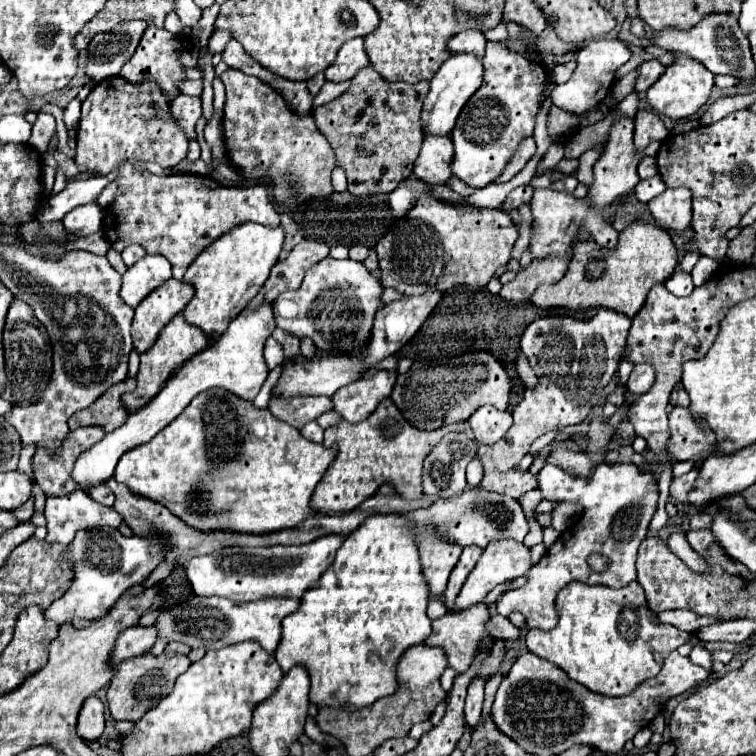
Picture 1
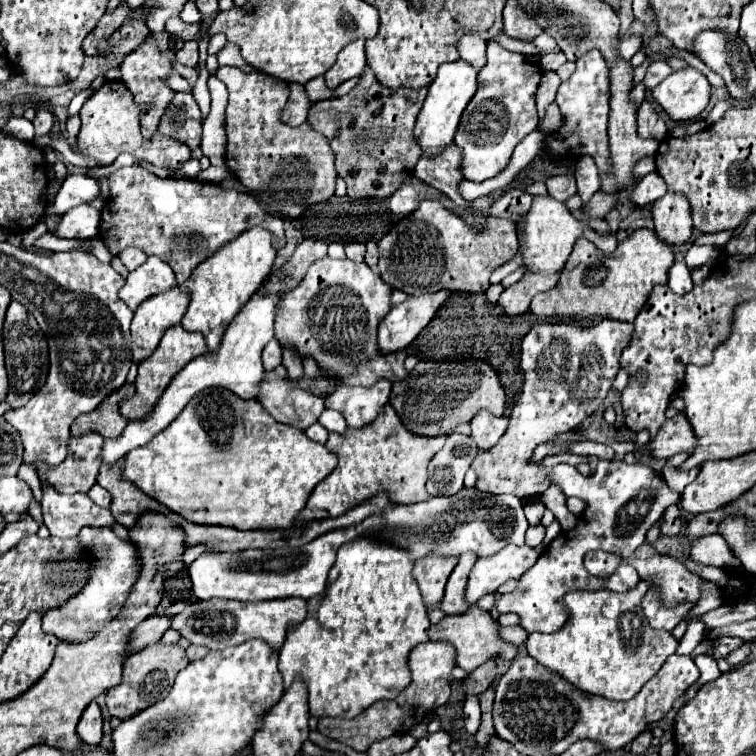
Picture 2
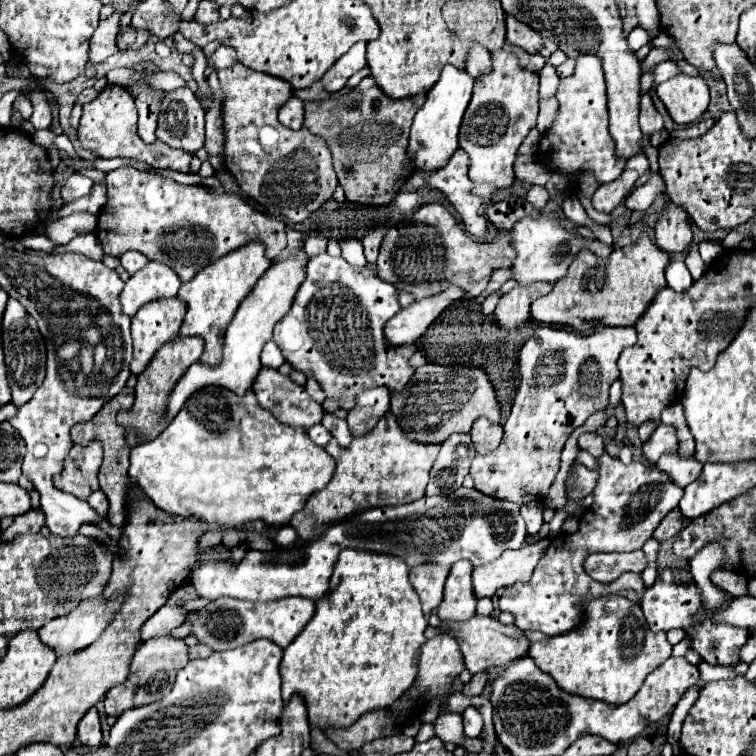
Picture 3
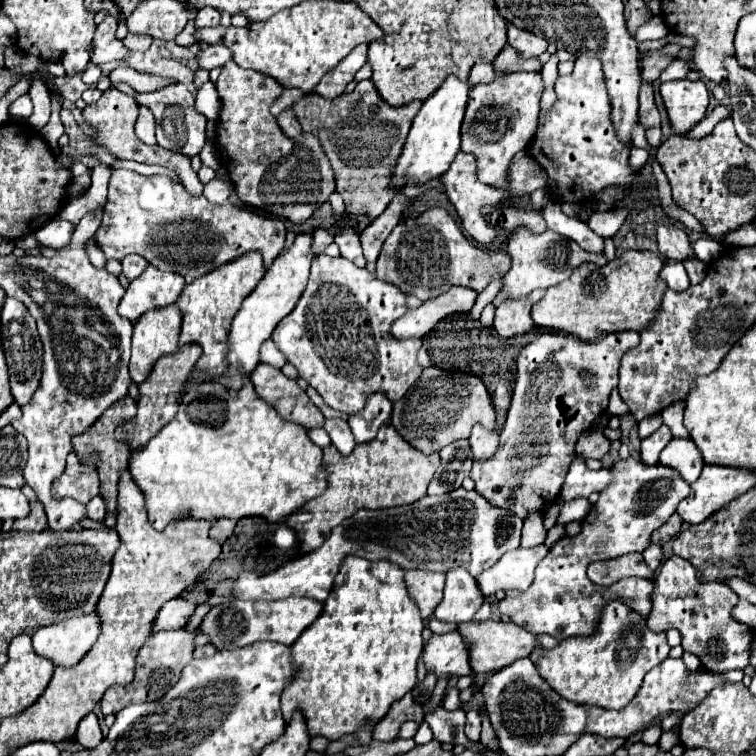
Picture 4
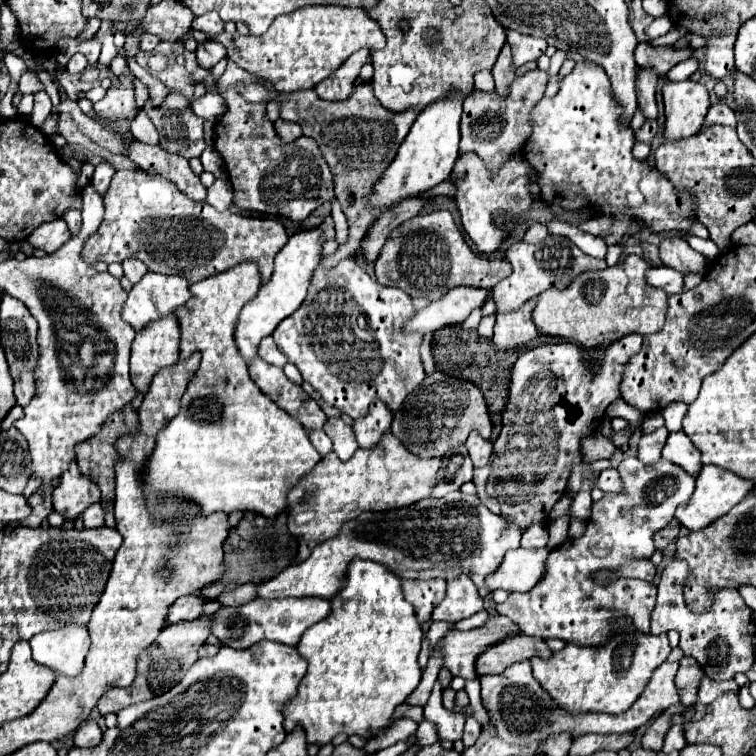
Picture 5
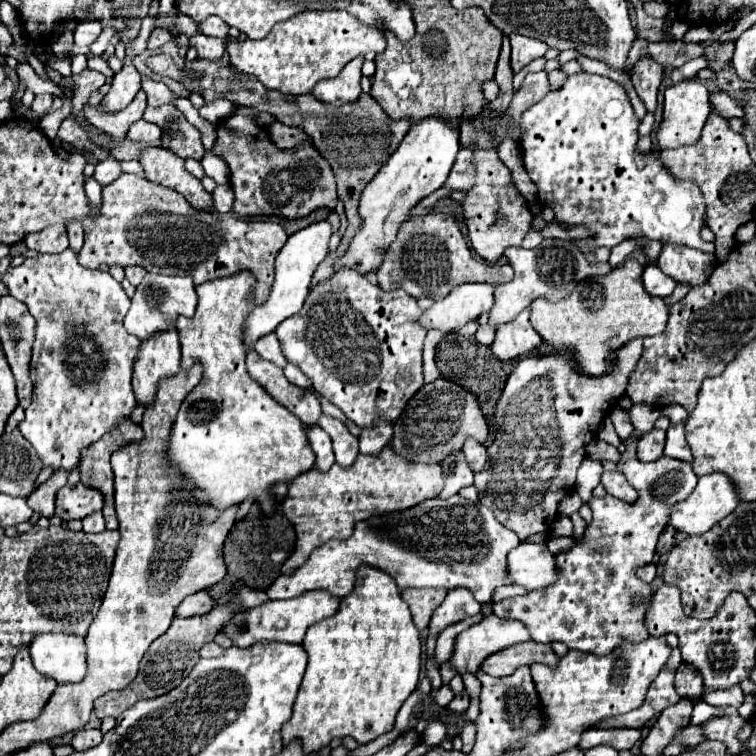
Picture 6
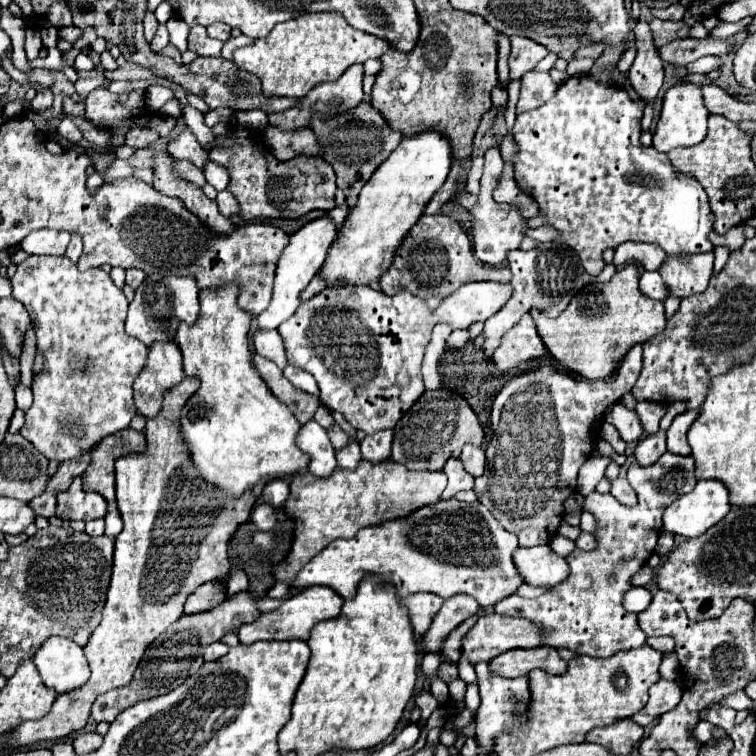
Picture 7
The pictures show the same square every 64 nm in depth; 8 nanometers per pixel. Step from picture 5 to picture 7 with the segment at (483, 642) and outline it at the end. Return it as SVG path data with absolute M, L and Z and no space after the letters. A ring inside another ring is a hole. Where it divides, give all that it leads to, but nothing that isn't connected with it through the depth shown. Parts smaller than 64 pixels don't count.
M484 614L478 618L476 626L468 632L468 636L464 638L464 644L462 644L462 656L468 656L468 660L472 664L480 662L480 660L492 660L508 650L514 650L514 648L538 648L538 646L544 646L542 642L542 626L540 624L534 624L526 618L520 618L520 616L500 616L500 614Z

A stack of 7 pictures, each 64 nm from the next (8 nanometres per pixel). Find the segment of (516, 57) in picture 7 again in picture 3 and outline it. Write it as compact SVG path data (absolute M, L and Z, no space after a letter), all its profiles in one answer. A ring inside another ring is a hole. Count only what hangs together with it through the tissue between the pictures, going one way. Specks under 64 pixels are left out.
M506 16L506 26L508 26L506 38L510 44L520 46L528 54L536 54L544 48L540 34L530 30L530 26L522 26L522 22L518 22L514 16Z

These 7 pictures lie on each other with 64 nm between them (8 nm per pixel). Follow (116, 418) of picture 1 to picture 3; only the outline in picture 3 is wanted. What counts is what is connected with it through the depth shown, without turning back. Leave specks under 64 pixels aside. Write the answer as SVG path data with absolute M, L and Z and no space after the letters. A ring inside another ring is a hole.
M126 386L116 398L112 398L104 410L100 410L90 422L82 422L82 426L74 426L72 430L72 442L78 444L78 446L84 446L84 444L90 444L92 440L98 440L102 442L102 448L104 448L104 462L100 466L100 472L98 472L98 480L100 480L100 490L106 494L108 502L110 502L110 508L108 508L108 516L106 520L114 526L122 526L124 520L126 520L126 500L124 500L124 494L126 494L126 484L128 484L128 454L130 454L130 446L126 444L126 432L122 430L122 426L116 424L116 414L122 412L122 410L130 410L134 404L134 392Z

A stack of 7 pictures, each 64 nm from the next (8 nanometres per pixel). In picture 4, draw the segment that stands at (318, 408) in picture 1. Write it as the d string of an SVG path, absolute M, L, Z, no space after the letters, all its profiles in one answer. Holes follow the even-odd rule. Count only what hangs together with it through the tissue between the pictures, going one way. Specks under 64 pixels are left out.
M260 362L250 374L250 380L262 400L274 406L286 420L302 424L308 430L324 426L326 418L320 408L316 408L308 394L296 384L296 380L286 378L282 370Z

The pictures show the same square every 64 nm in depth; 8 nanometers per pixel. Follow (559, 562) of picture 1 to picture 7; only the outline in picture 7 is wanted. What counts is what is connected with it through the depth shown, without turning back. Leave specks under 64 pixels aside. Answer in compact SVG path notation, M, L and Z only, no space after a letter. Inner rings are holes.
M666 452L664 458L658 458L656 464L642 468L633 463L628 468L628 480L638 496L634 508L616 504L612 494L590 492L584 498L584 510L590 512L598 522L598 548L592 552L574 550L566 560L570 564L570 578L562 584L552 586L546 594L524 600L522 596L510 596L498 602L494 610L502 616L524 616L532 622L544 626L544 642L552 648L568 648L576 654L610 658L618 650L632 650L644 644L646 634L636 626L636 614L630 614L622 606L622 596L632 588L630 576L646 564L654 552L656 540L662 530L664 508L678 500L682 494L692 492L696 486L694 476L694 458L676 456Z

